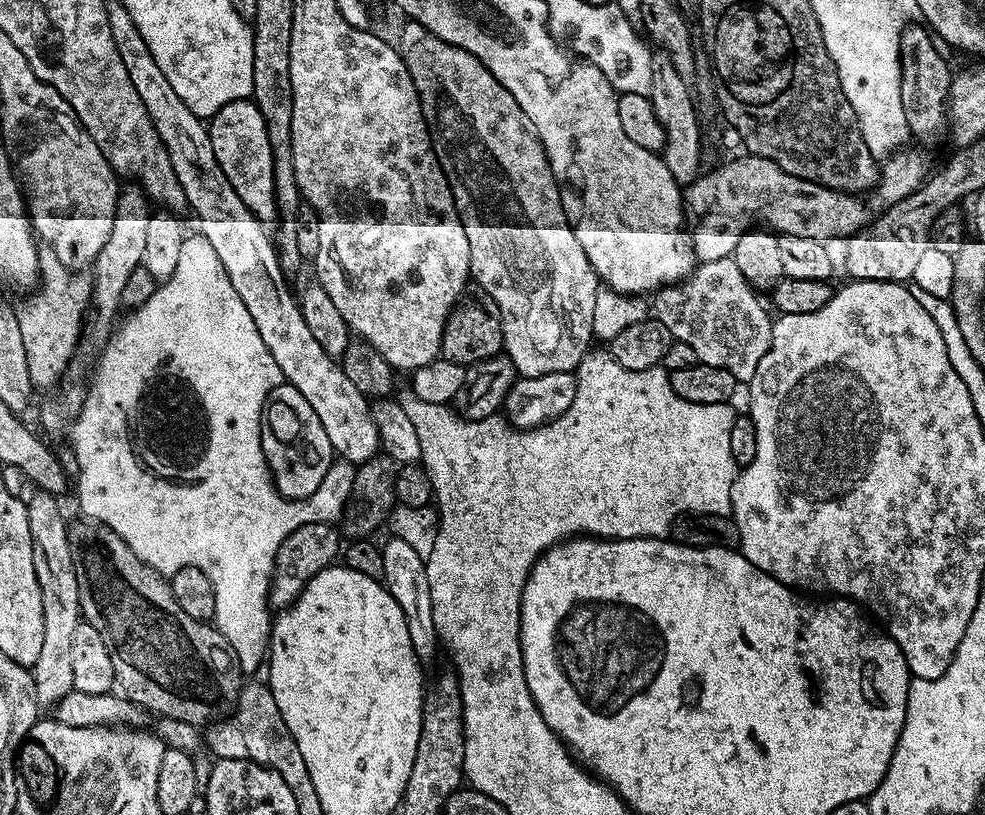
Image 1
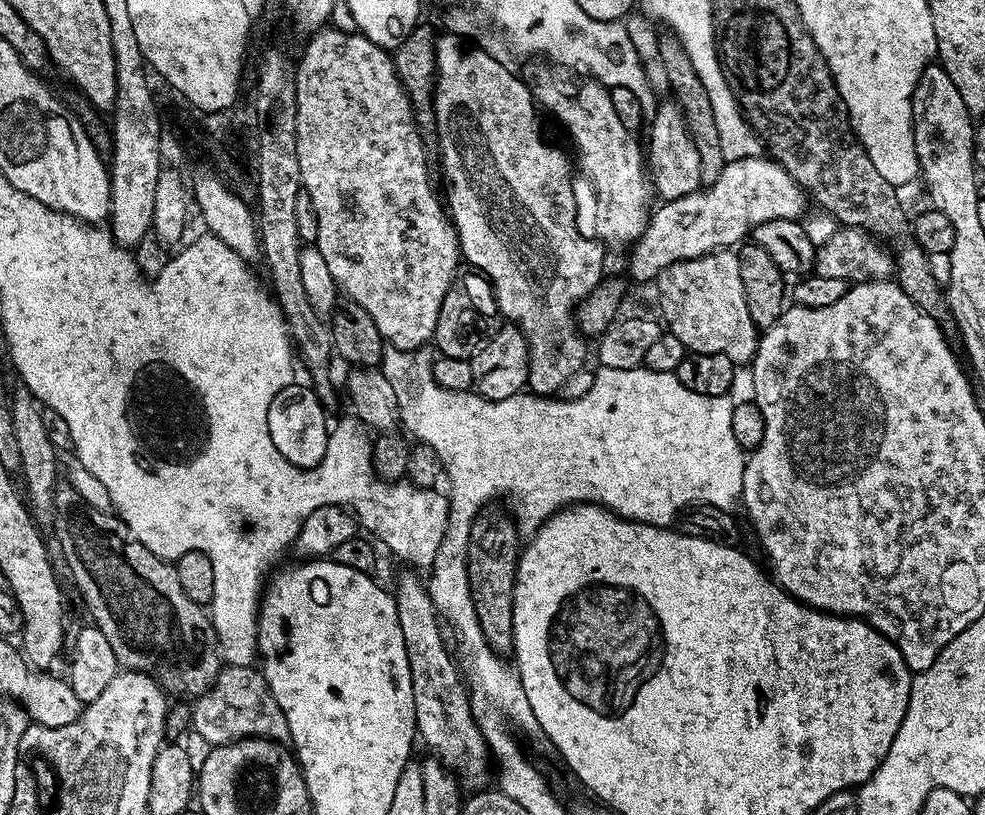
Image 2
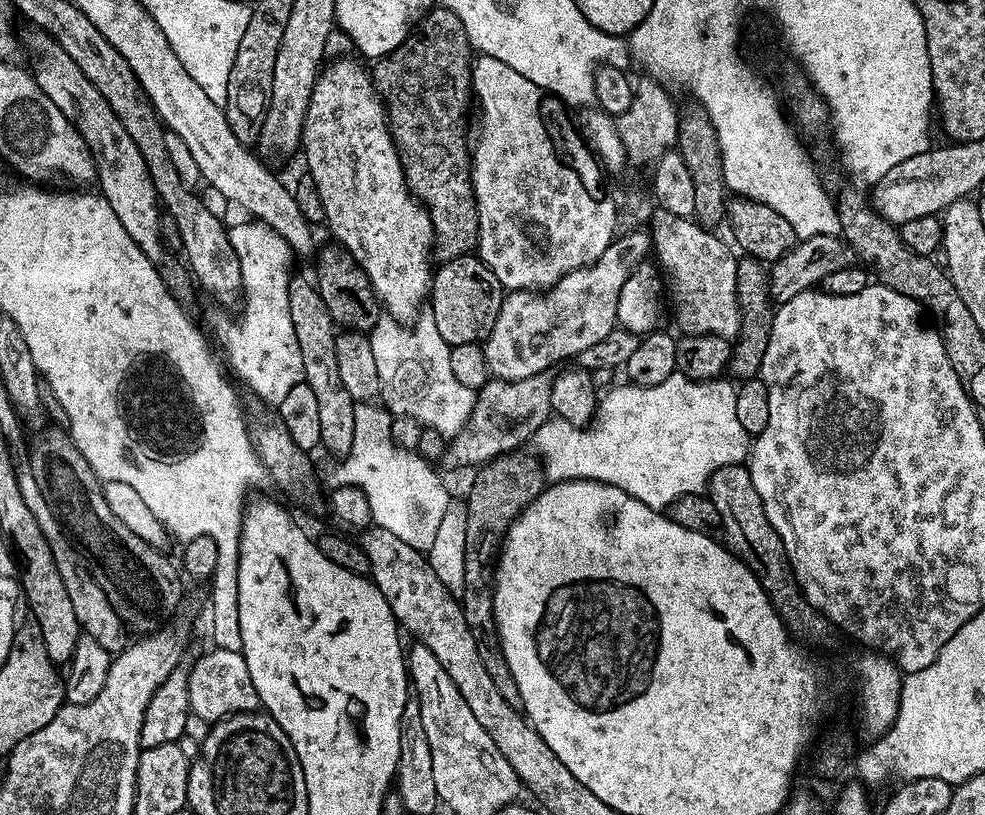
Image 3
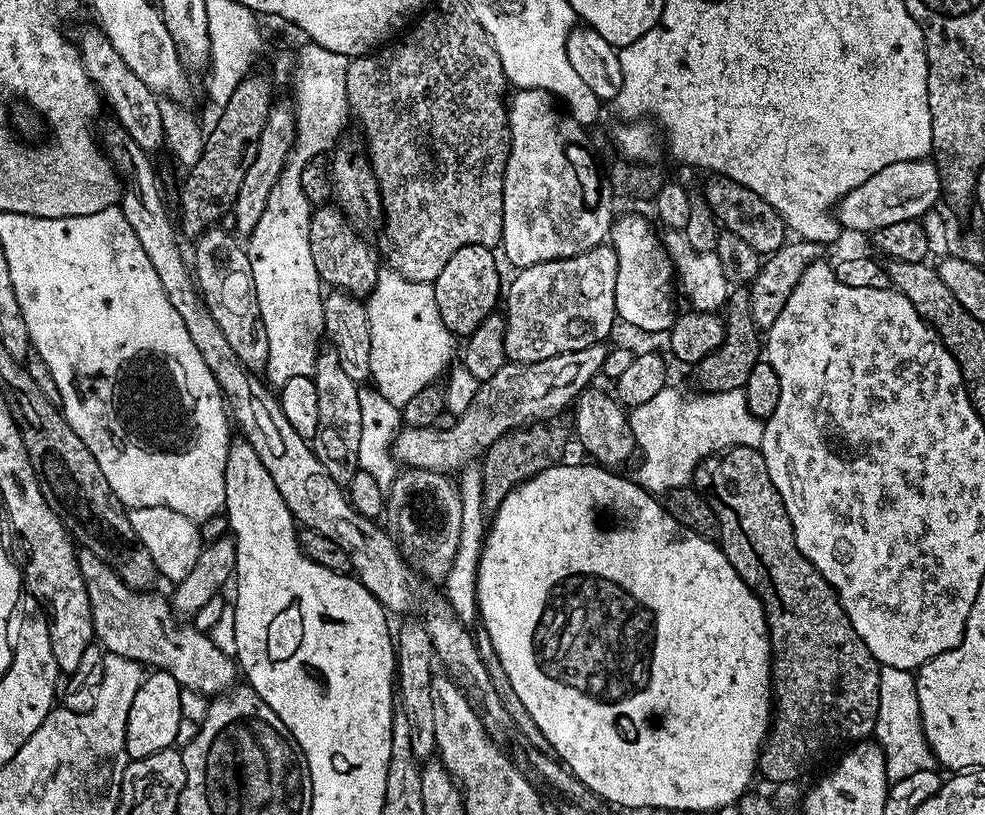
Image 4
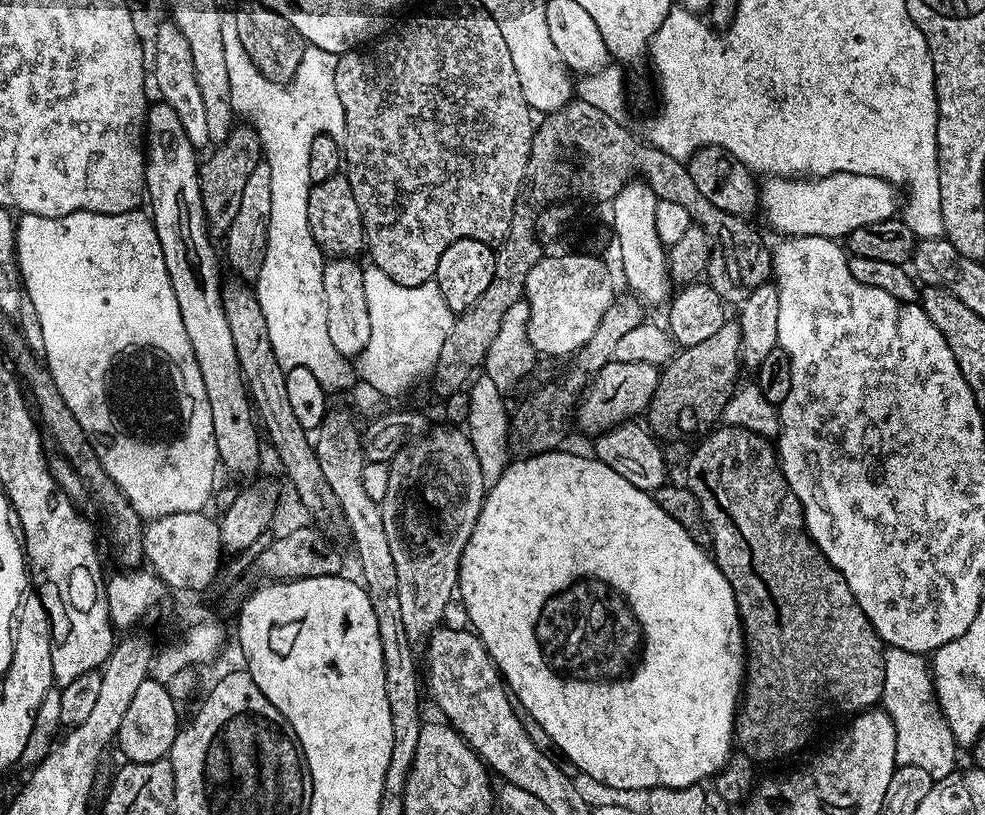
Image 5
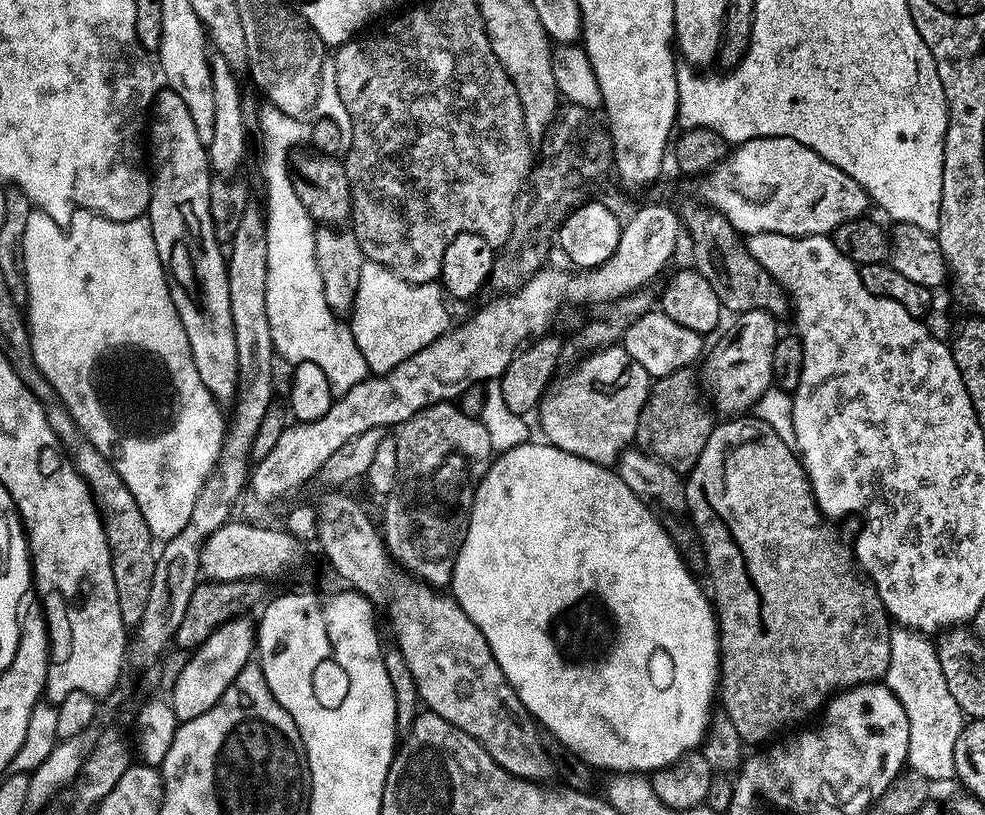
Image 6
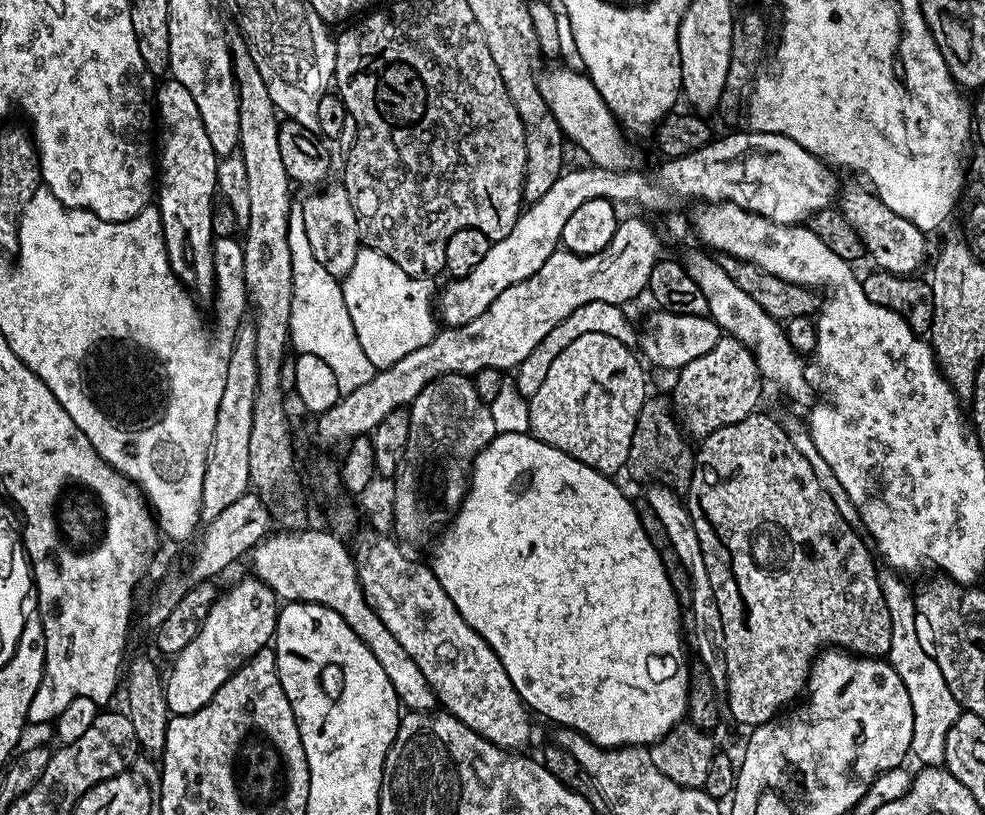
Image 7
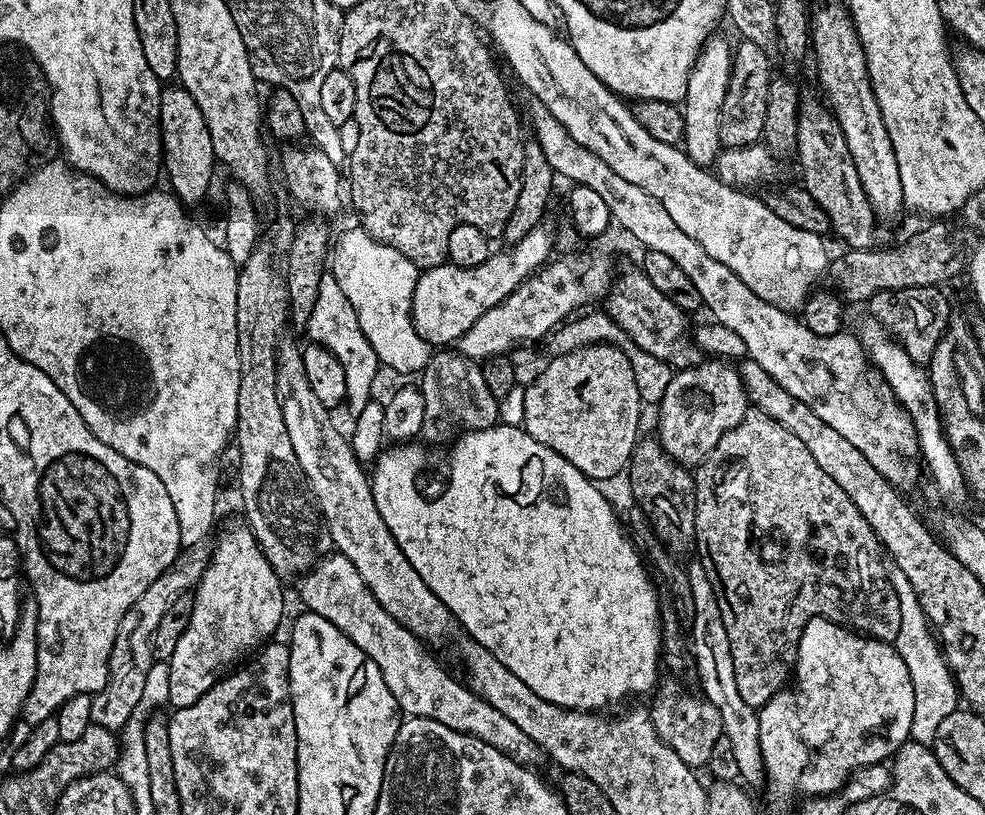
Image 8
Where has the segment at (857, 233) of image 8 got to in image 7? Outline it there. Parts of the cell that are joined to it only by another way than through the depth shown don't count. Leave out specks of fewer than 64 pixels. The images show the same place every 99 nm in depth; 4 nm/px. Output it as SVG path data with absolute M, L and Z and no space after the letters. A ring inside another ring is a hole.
M852 184L848 189L841 191L838 196L838 211L858 230L860 241L864 243L867 255L877 269L892 272L896 276L912 276L924 264L928 256L929 237L914 222L902 218L902 214L894 214L886 202L882 202L875 191L867 187L859 188Z

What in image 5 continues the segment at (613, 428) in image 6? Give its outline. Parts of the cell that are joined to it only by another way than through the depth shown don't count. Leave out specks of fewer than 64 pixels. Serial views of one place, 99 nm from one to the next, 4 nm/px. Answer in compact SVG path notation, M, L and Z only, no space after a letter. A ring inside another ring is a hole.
M611 360L591 382L580 398L580 403L574 413L575 423L580 424L584 432L601 434L618 424L626 424L637 419L636 416L645 411L658 386L661 369L646 362L618 362Z

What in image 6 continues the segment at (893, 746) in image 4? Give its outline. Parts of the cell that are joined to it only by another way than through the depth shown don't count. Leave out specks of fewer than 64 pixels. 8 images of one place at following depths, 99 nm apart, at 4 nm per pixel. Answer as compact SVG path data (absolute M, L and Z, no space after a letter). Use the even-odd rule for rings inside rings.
M893 627L886 683L898 702L902 702L902 710L906 710L906 718L910 722L907 767L924 775L929 782L936 782L956 776L954 746L958 743L958 734L962 734L966 717L958 702L954 702L950 686L946 686L946 674L942 674L942 666L936 656L937 645L928 640L931 639L925 633Z

